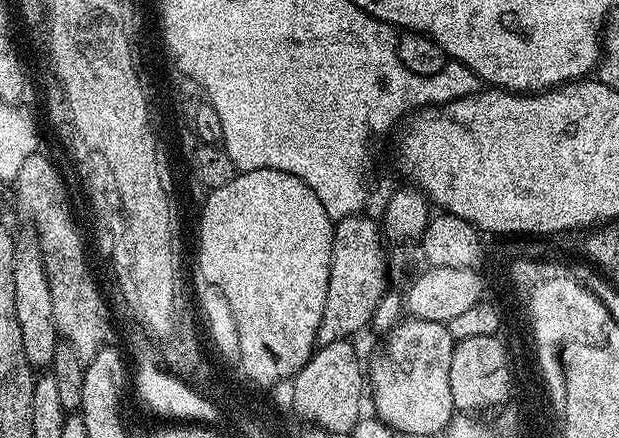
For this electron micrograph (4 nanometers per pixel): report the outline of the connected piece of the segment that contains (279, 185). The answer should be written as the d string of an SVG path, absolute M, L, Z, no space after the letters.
M252 170L251 172L238 172L228 183L213 189L197 217L196 246L198 242L198 272L202 280L212 286L218 286L231 306L232 315L236 322L236 331L239 334L240 354L237 363L242 366L247 381L251 385L259 384L262 388L270 388L281 380L289 381L300 371L316 351L318 344L318 331L324 314L324 302L328 294L328 278L332 266L332 246L334 245L335 221L328 218L328 210L320 203L320 198L300 178L280 170Z

